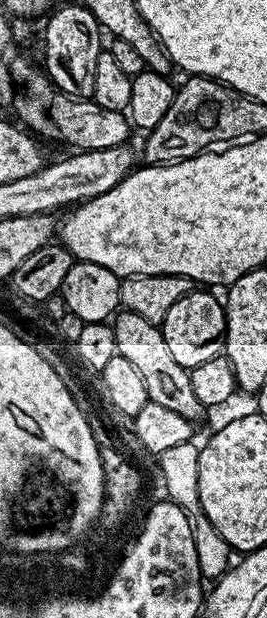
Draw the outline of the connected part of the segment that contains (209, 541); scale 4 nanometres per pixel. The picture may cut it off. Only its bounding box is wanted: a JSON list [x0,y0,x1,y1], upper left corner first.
[159,441,231,579]

